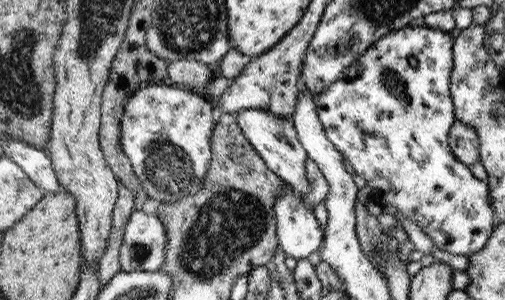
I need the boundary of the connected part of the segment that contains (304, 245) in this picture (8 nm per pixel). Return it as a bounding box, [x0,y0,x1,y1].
[275,188,324,259]

